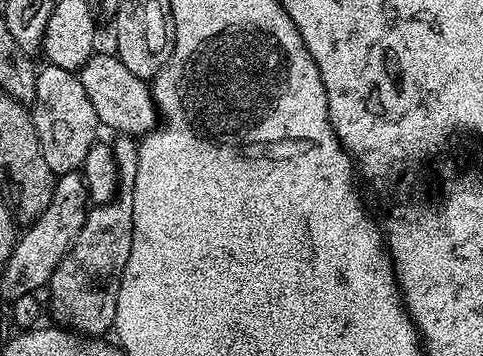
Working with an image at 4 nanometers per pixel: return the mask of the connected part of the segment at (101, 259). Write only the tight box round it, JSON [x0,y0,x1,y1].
[48,135,139,337]

